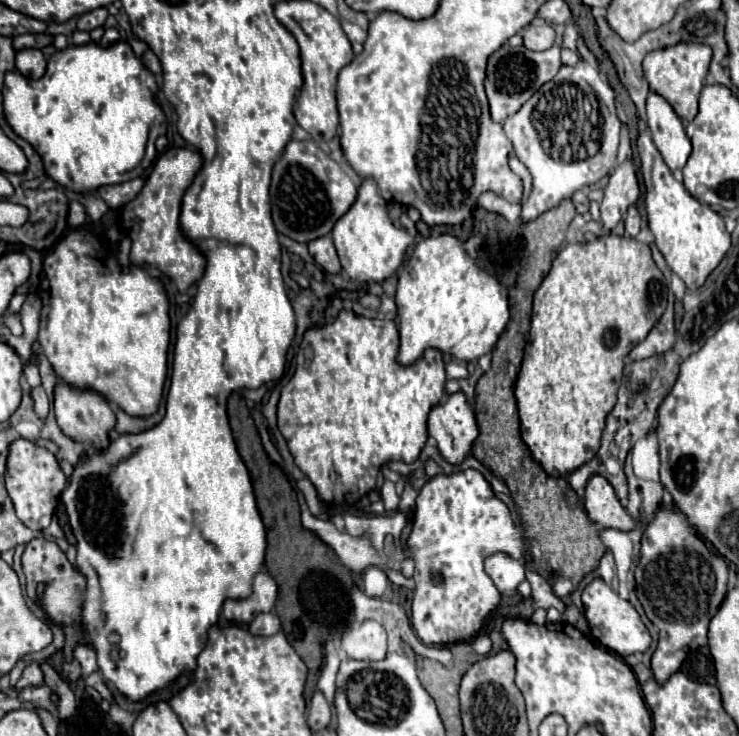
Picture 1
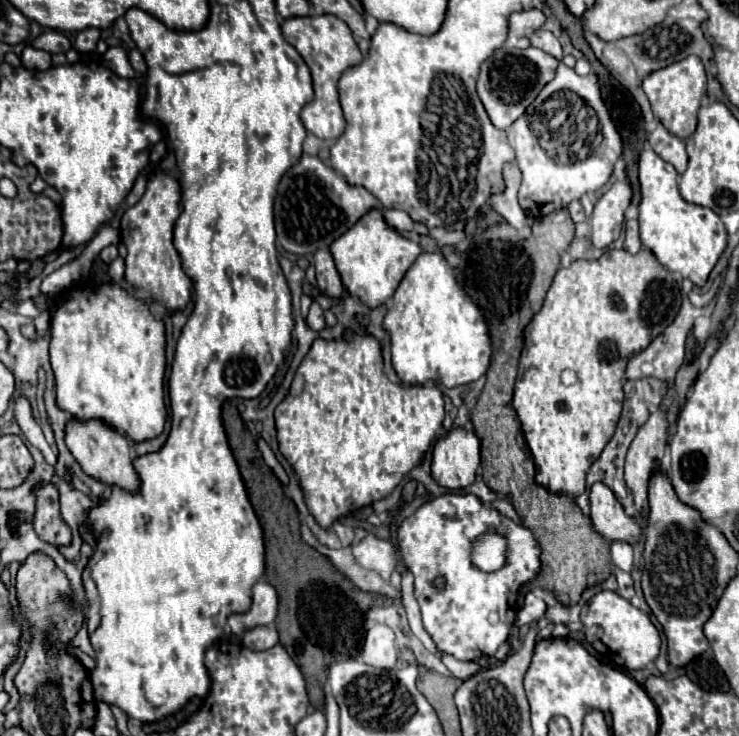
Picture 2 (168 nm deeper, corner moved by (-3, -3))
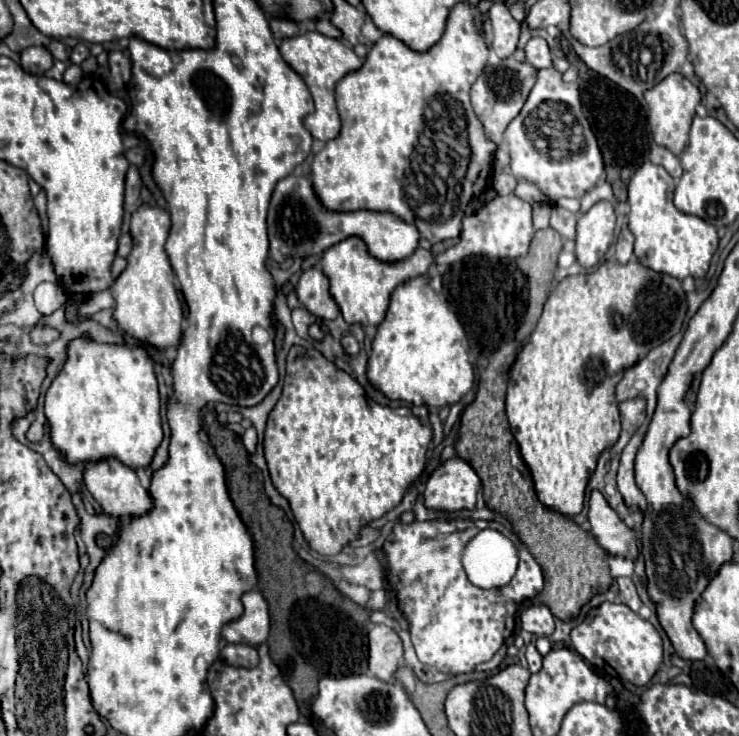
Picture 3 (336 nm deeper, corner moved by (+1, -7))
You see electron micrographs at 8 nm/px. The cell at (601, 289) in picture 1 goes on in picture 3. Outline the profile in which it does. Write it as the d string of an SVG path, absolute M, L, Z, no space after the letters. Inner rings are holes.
M635 258L627 264L607 260L591 274L569 276L557 284L545 302L533 336L517 354L507 386L507 420L523 462L531 470L541 504L569 518L583 510L585 488L597 466L597 458L617 442L621 432L615 400L615 386L623 376L621 372L639 362L657 344L673 338L681 330L685 314L687 300L681 280L657 274Z

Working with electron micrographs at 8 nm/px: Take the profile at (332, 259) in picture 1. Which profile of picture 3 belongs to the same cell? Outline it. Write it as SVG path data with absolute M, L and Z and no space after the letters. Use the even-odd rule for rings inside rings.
M319 266L305 270L301 274L295 292L309 314L323 320L335 320L339 316L339 308L329 294L329 280Z

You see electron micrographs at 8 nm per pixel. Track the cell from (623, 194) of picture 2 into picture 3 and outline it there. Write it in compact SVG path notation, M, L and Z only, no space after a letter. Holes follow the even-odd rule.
M609 202L595 204L589 212L581 214L577 220L575 236L575 256L583 268L597 266L615 234L615 212Z

